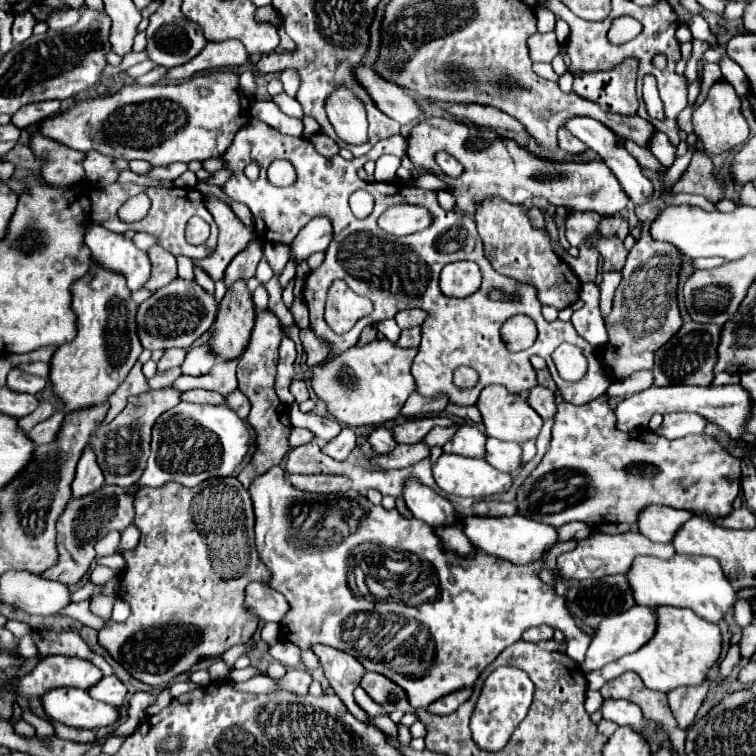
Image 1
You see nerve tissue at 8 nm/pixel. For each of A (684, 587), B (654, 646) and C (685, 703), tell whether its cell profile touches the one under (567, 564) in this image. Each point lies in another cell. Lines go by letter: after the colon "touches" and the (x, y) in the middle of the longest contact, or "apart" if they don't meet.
A: touches (649, 556)
B: apart
C: apart

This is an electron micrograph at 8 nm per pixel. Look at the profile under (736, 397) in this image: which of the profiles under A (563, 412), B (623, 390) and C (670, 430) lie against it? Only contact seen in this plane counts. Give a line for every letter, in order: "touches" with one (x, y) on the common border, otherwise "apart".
A: touches (625, 430)
B: touches (638, 391)
C: touches (688, 411)

